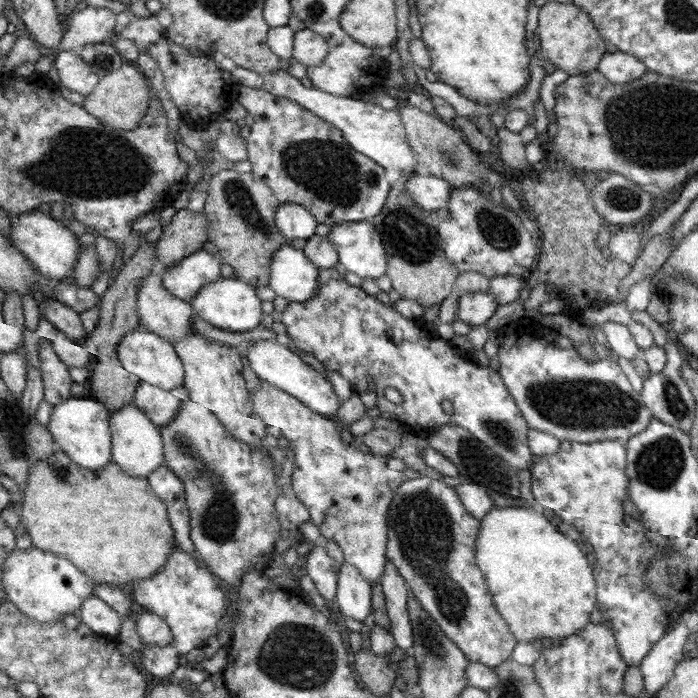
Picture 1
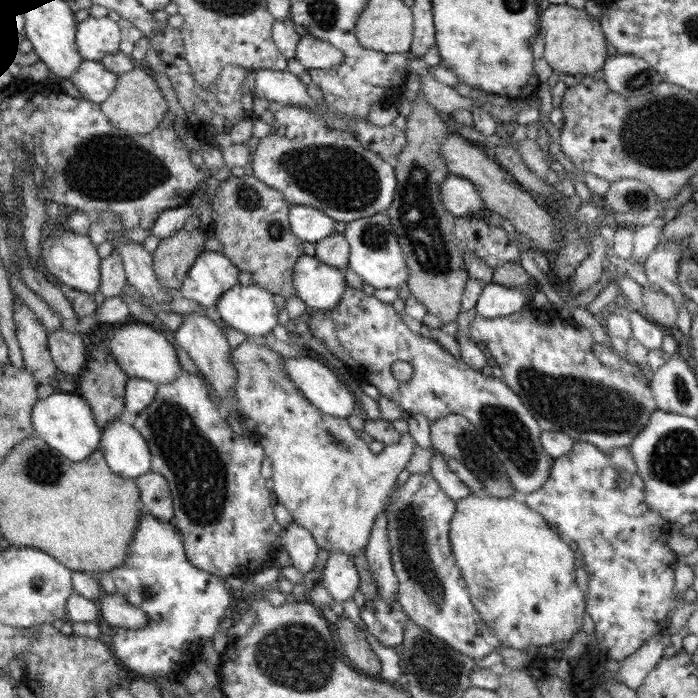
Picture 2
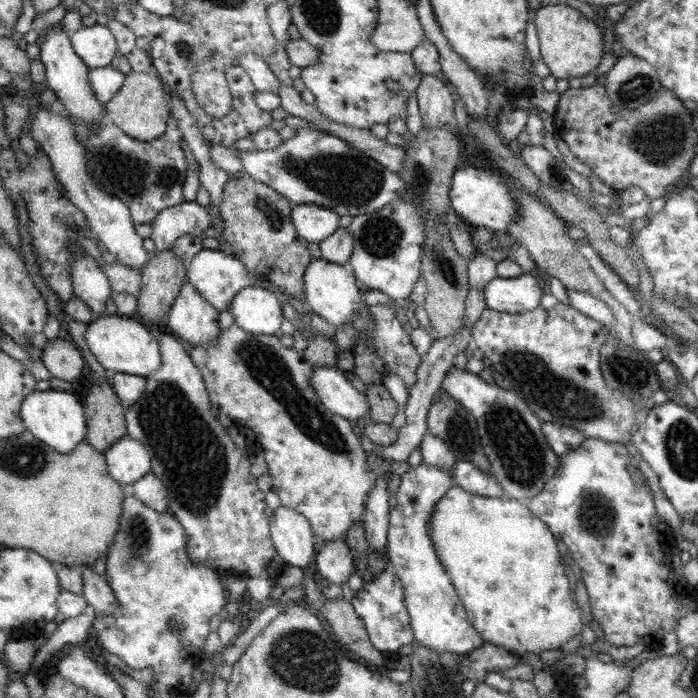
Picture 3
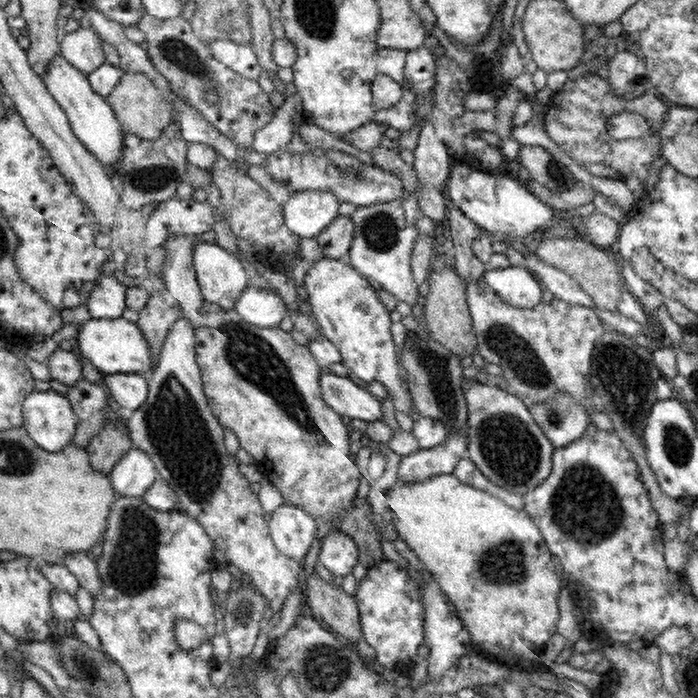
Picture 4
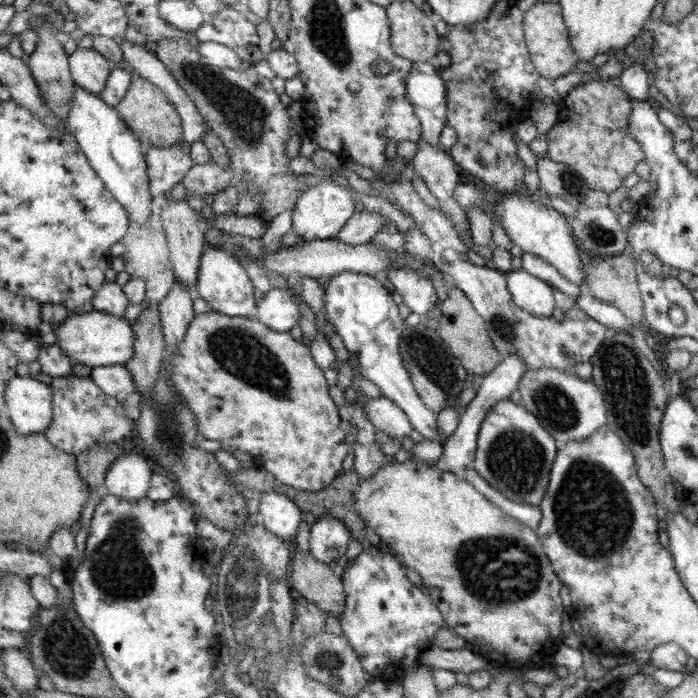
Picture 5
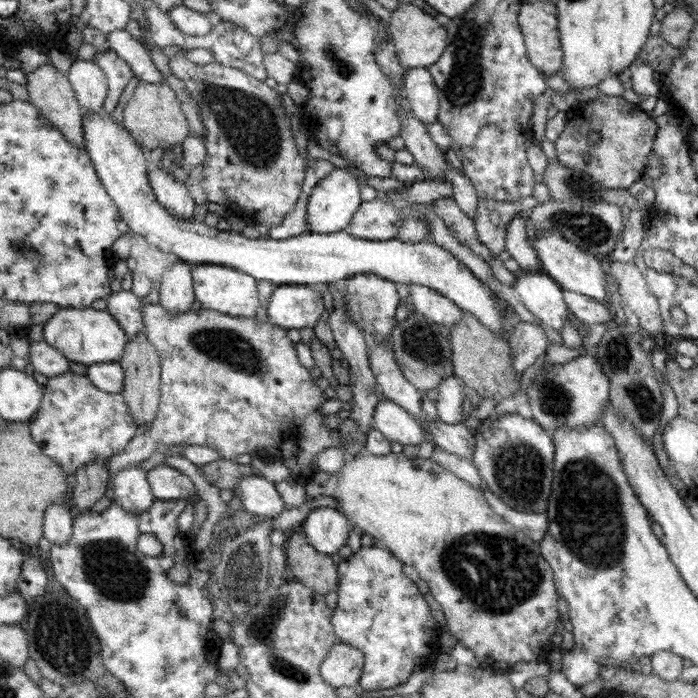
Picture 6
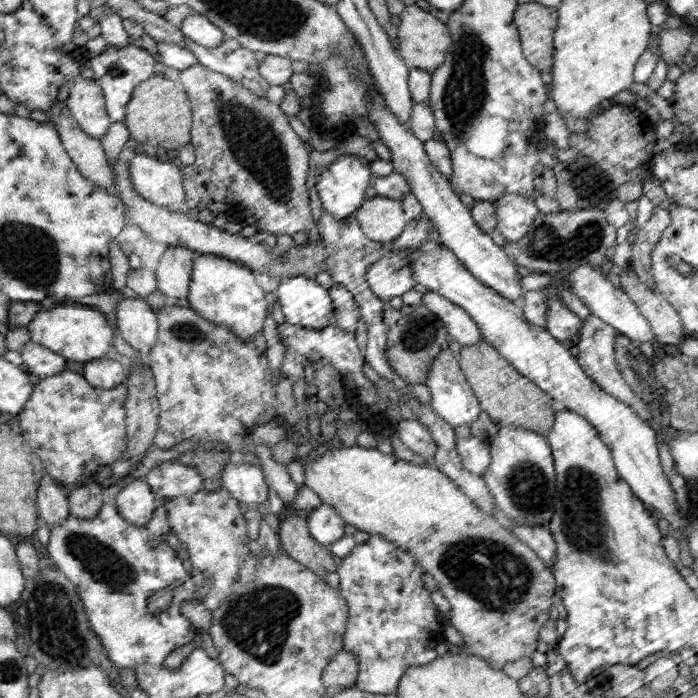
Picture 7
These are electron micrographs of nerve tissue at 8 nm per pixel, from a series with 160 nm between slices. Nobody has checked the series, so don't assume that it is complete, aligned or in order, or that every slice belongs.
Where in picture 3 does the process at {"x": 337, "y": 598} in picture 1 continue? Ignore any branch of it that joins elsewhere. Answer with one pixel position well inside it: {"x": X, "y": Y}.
{"x": 333, "y": 565}

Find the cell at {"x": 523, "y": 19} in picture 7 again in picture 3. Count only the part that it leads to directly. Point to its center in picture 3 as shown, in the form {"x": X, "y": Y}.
{"x": 571, "y": 46}

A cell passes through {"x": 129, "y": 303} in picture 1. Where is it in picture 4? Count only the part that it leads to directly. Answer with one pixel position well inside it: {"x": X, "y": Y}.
{"x": 107, "y": 450}

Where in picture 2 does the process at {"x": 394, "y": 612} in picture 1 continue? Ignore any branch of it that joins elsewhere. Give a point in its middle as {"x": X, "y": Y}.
{"x": 379, "y": 561}

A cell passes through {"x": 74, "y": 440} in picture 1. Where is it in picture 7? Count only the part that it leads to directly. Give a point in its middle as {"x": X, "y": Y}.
{"x": 9, "y": 389}

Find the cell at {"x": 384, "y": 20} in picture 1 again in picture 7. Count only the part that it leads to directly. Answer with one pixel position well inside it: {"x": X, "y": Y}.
{"x": 423, "y": 41}

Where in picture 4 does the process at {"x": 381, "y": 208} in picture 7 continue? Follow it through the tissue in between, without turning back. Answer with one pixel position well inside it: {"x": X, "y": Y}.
{"x": 336, "y": 241}

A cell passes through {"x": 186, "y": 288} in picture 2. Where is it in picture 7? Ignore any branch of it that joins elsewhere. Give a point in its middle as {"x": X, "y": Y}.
{"x": 220, "y": 290}

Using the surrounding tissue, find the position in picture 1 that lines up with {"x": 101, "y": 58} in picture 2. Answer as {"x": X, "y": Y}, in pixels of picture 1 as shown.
{"x": 92, "y": 55}

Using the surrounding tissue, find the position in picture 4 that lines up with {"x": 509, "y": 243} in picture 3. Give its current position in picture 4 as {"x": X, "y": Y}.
{"x": 503, "y": 237}

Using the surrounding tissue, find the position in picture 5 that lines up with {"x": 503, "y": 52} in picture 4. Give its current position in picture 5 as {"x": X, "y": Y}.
{"x": 509, "y": 58}

